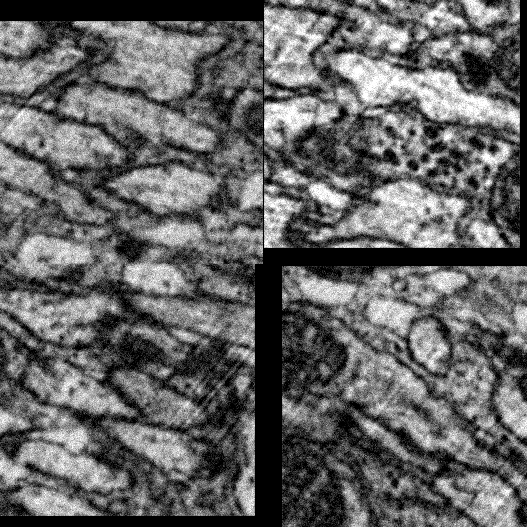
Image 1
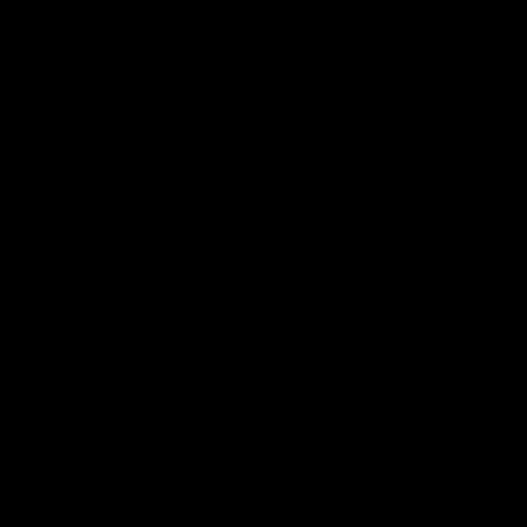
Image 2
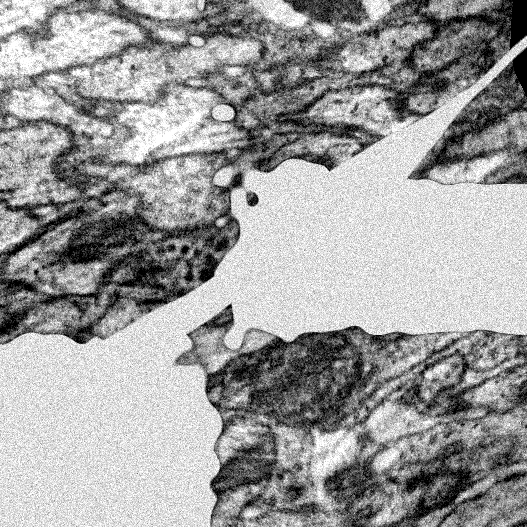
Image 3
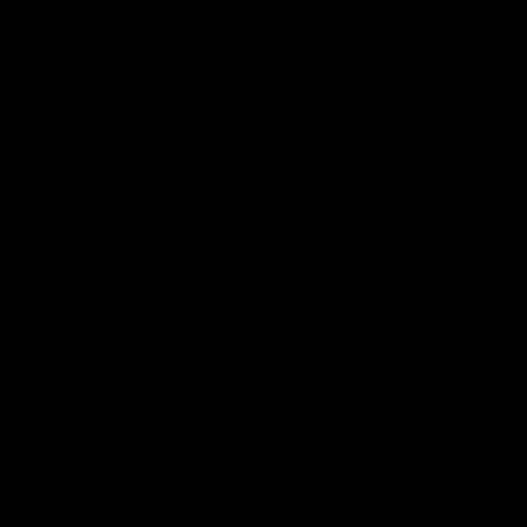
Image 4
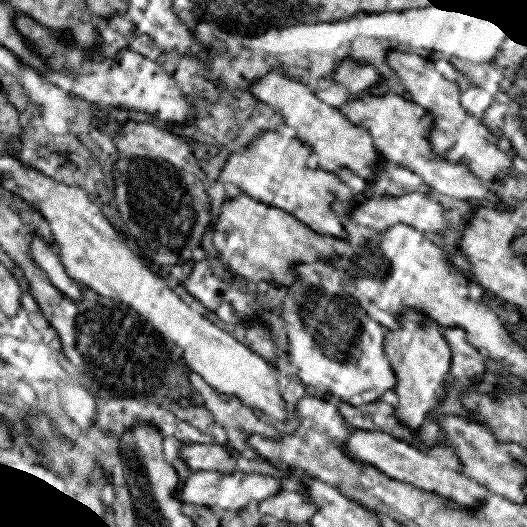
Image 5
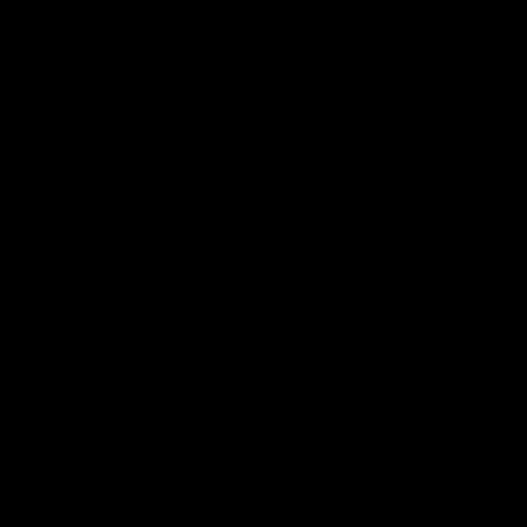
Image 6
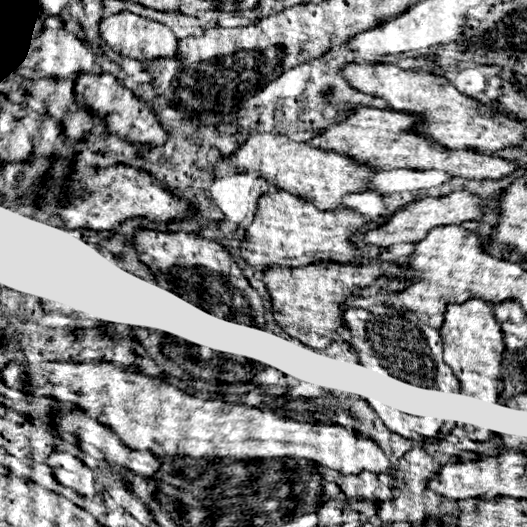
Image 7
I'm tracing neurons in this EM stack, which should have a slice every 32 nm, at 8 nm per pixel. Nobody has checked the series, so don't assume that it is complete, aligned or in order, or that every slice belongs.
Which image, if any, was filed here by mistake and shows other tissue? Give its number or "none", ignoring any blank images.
none

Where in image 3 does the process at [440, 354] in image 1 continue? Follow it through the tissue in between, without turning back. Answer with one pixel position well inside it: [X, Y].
[439, 375]

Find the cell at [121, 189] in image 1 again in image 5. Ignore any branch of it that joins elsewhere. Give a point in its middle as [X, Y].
[353, 77]

